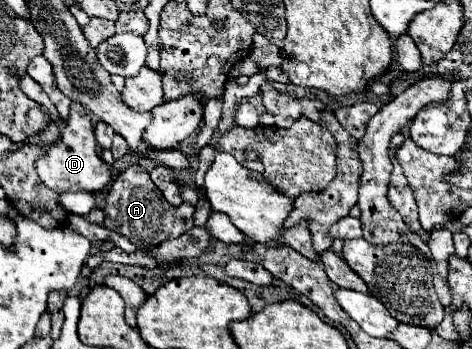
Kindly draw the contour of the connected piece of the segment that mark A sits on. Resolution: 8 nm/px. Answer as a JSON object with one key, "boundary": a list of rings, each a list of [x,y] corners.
{"boundary":[[[131,165],[121,171],[105,199],[105,221],[103,227],[127,237],[137,249],[153,249],[169,239],[175,239],[193,227],[195,205],[187,203],[189,209],[181,211],[165,201],[161,191],[149,179],[149,173],[141,165]]]}

